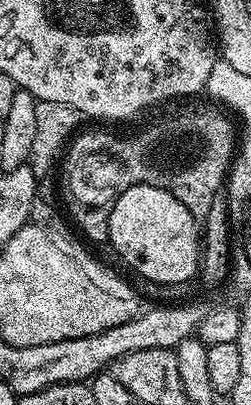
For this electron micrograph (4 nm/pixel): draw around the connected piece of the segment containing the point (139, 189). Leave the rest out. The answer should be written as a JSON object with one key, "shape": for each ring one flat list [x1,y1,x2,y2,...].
{"shape":[[139,183,121,192,109,212,107,242,143,278,175,286,196,277,201,259,201,230,189,209,163,187]]}

